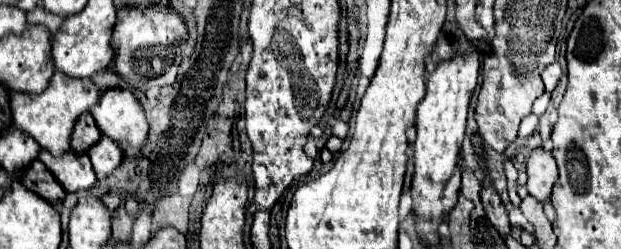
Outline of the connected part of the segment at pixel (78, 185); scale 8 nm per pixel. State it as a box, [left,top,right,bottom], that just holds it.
[38,149,96,193]

